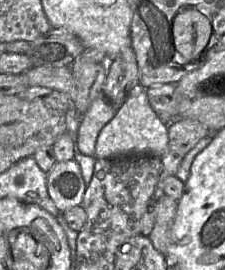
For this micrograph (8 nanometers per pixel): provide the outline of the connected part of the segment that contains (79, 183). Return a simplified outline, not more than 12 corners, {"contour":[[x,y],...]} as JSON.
{"contour":[[74,159],[57,161],[47,190],[62,214],[82,205],[87,184]]}

